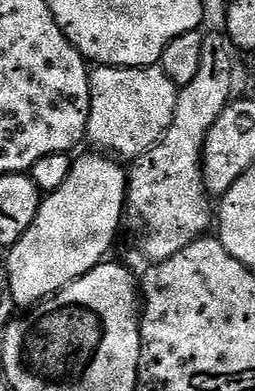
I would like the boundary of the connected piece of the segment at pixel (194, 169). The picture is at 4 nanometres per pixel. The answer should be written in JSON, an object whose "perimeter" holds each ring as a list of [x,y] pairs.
{"perimeter":[[[211,32],[205,34],[205,39],[203,40],[203,53],[201,57],[201,63],[199,63],[199,73],[194,76],[191,80],[191,84],[180,87],[177,92],[177,103],[175,104],[175,116],[171,120],[171,124],[167,128],[167,132],[163,135],[155,145],[153,145],[147,153],[140,155],[128,167],[127,170],[127,214],[128,217],[133,217],[143,229],[146,230],[146,234],[141,238],[141,250],[143,253],[149,257],[148,261],[150,263],[162,262],[167,260],[171,256],[175,256],[177,252],[183,252],[183,248],[187,248],[197,238],[204,238],[210,233],[211,227],[215,222],[215,206],[213,206],[209,201],[211,201],[211,195],[208,190],[205,189],[205,177],[201,171],[201,157],[203,156],[203,148],[205,147],[205,141],[207,140],[207,132],[211,132],[211,124],[215,124],[215,120],[219,120],[219,116],[223,112],[223,108],[228,106],[231,99],[231,74],[235,65],[235,59],[233,59],[233,54],[235,55],[234,47],[231,45],[228,37],[224,33],[218,32],[218,34],[211,34]]]}

